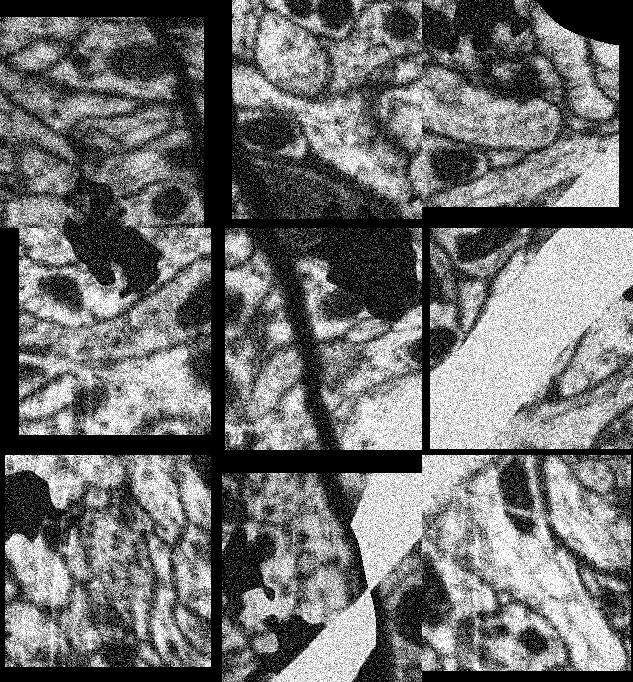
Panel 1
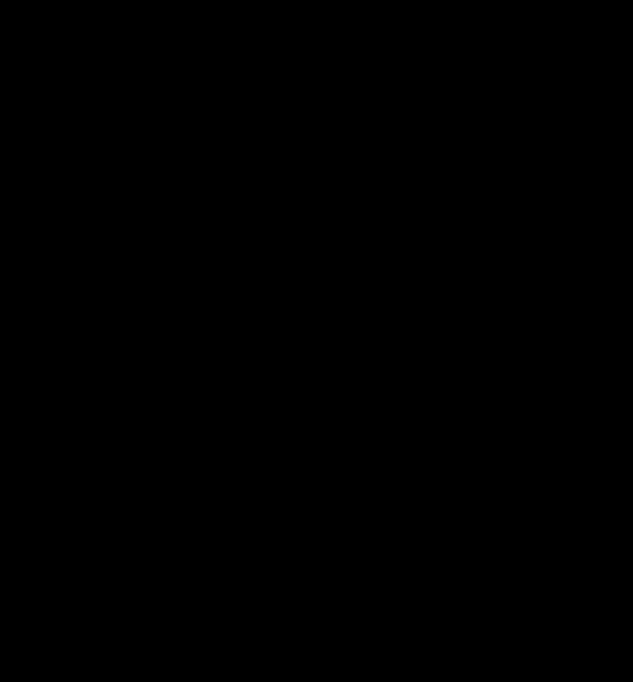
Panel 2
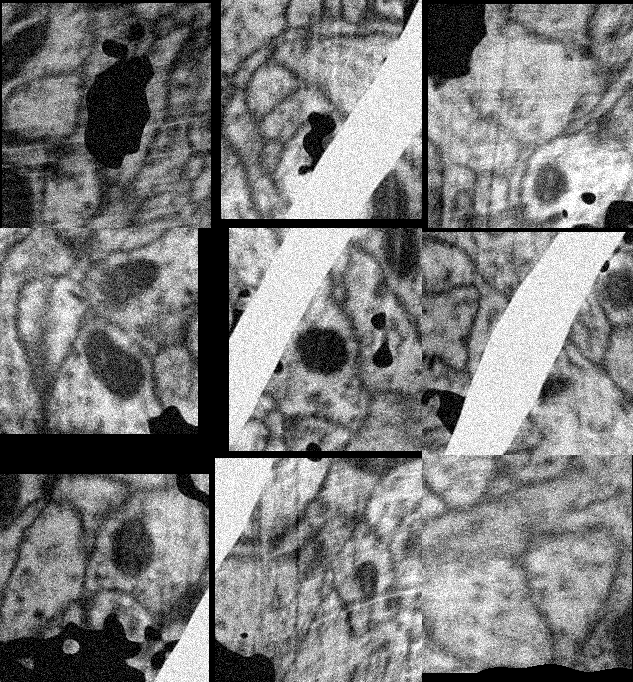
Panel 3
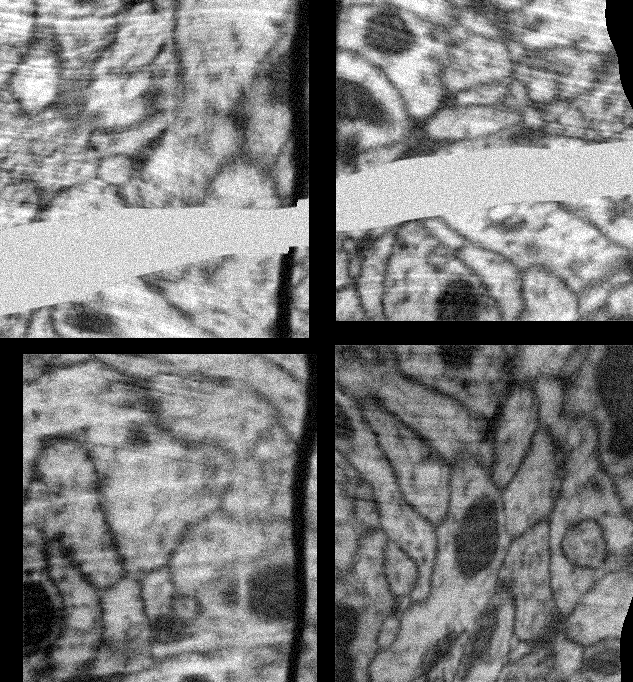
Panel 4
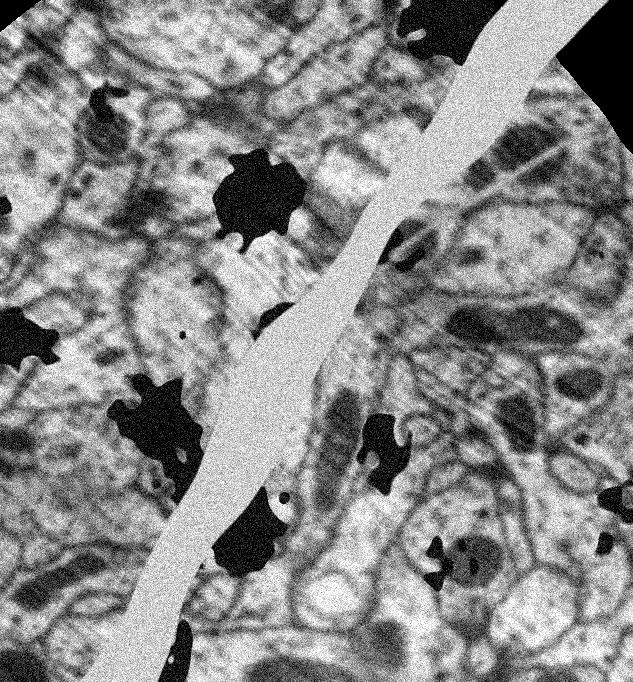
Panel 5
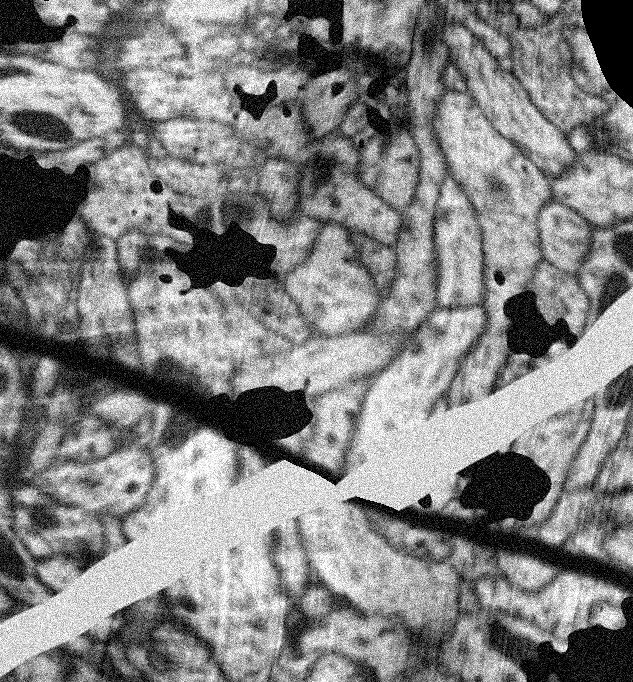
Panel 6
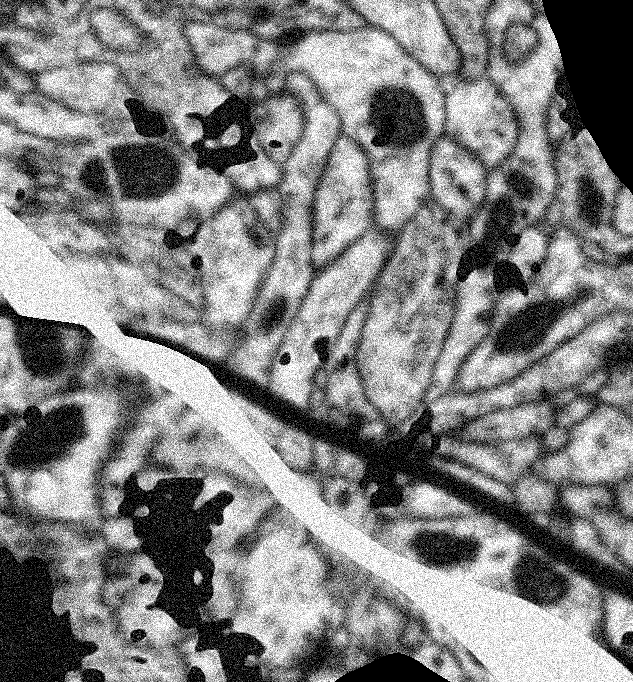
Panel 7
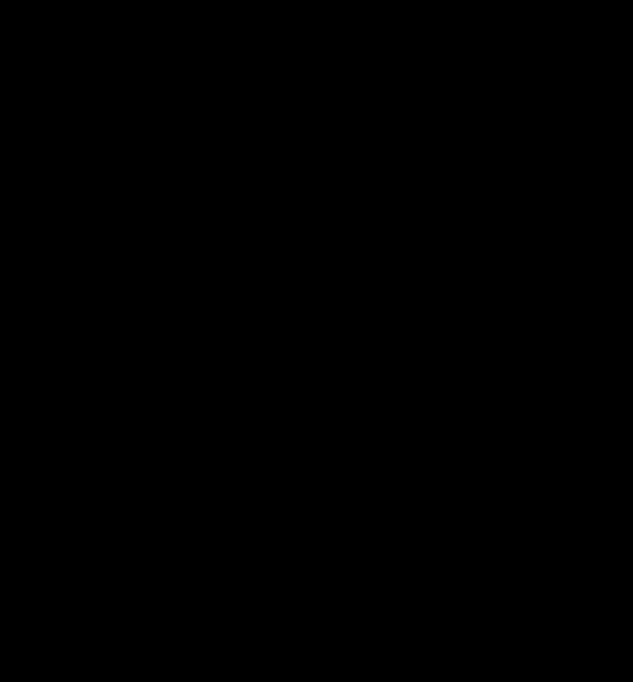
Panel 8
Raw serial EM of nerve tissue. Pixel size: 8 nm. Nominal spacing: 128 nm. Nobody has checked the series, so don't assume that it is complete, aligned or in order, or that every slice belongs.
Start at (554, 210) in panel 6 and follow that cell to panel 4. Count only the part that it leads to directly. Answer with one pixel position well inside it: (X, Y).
(514, 431)

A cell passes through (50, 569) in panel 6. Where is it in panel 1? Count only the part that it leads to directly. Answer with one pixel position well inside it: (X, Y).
(200, 592)

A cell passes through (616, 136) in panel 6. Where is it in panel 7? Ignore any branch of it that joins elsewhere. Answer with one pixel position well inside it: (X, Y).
(518, 191)

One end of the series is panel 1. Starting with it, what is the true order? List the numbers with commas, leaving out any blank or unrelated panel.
1, 3, 5, 4, 7, 6

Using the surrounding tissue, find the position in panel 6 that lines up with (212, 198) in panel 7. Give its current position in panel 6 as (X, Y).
(315, 242)

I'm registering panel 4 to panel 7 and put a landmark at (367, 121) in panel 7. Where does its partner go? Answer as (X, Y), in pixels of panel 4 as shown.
(456, 540)

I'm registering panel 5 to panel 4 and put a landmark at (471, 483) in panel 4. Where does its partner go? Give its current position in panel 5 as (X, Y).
(371, 651)

